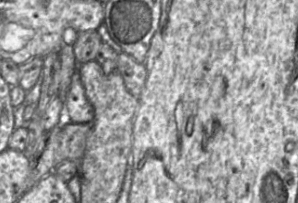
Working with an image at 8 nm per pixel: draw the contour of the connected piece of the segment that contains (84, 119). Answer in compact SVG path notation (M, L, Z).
M77 70L72 75L71 84L64 97L64 117L65 121L76 124L92 124L94 120L94 108L85 95Z

